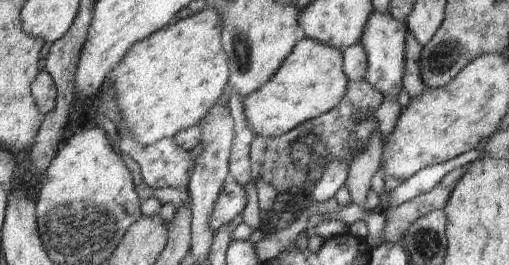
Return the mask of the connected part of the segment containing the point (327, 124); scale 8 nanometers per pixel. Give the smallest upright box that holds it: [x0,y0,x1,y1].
[249,79,385,193]

